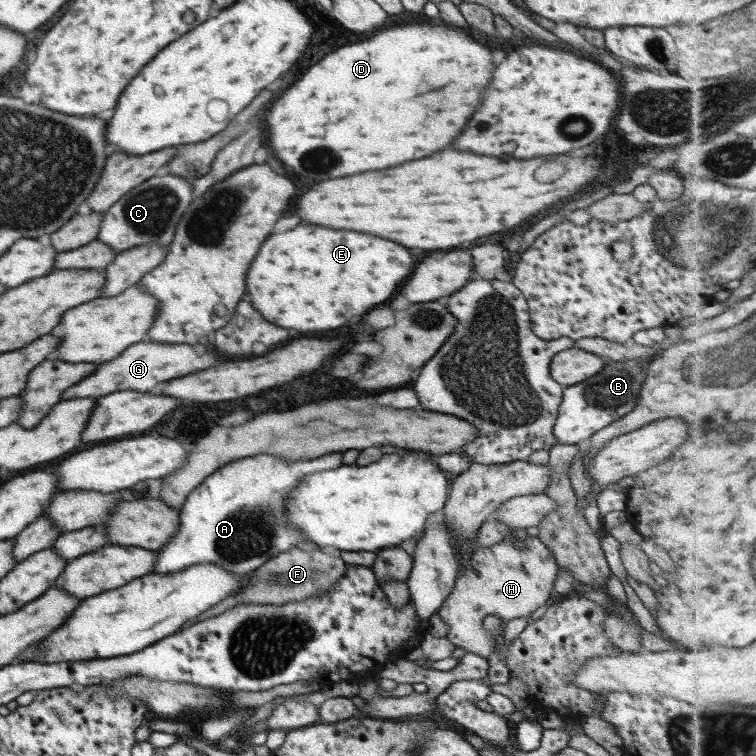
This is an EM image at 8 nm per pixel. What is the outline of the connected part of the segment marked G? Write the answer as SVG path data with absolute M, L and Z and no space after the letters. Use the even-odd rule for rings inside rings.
M138 342L134 346L128 346L118 358L104 362L98 366L96 372L92 372L86 380L78 382L76 386L70 386L64 391L64 398L60 400L72 400L72 398L98 398L116 390L138 390L138 392L148 392L160 382L186 376L196 370L210 368L218 362L218 354L214 352L204 352L204 354L192 354L192 346L182 346L182 344L156 344L156 342Z

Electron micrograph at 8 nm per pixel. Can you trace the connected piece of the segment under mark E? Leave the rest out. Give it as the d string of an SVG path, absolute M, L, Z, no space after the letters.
M302 224L270 236L260 246L246 274L246 292L264 320L288 330L324 332L344 326L354 316L362 316L390 298L412 268L414 258L396 242Z

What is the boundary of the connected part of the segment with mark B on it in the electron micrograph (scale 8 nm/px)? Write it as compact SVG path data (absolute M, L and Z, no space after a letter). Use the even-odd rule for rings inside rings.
M635 358L637 364L625 361L612 361L606 364L596 376L592 376L578 384L563 387L563 397L558 411L558 418L552 432L558 444L582 445L582 440L589 439L592 434L602 430L610 423L628 414L638 402L644 384L649 361Z

